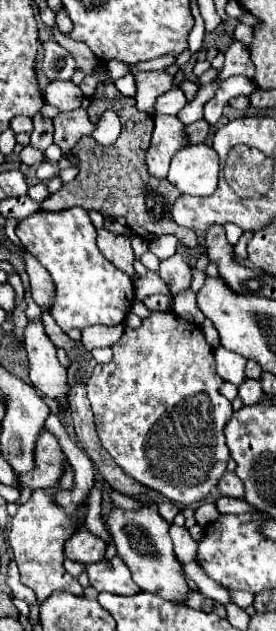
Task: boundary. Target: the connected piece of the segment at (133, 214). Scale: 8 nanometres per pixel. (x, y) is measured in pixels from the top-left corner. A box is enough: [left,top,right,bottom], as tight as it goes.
[41,83,197,247]

